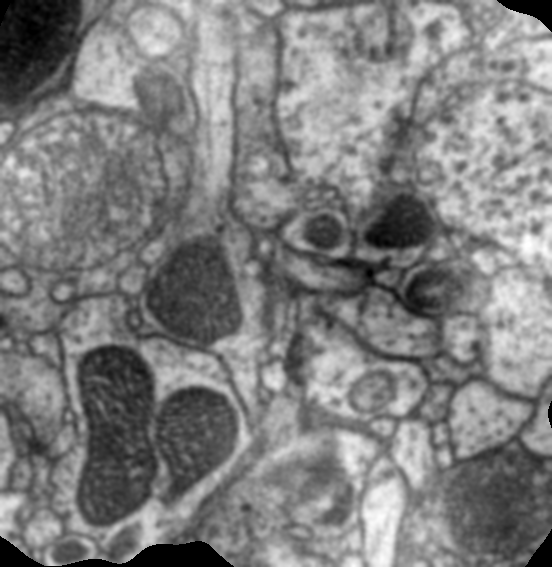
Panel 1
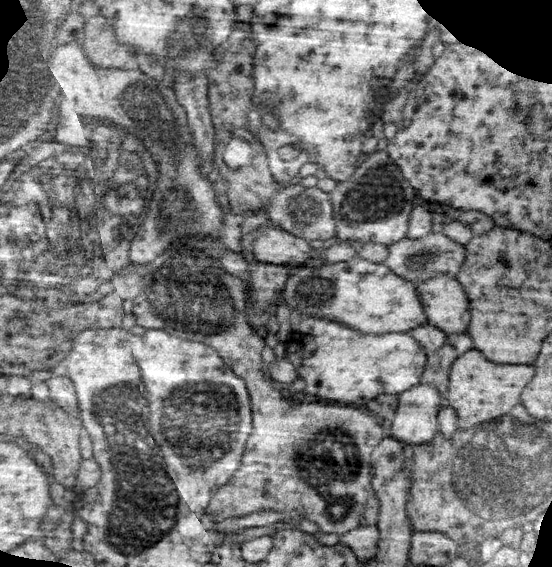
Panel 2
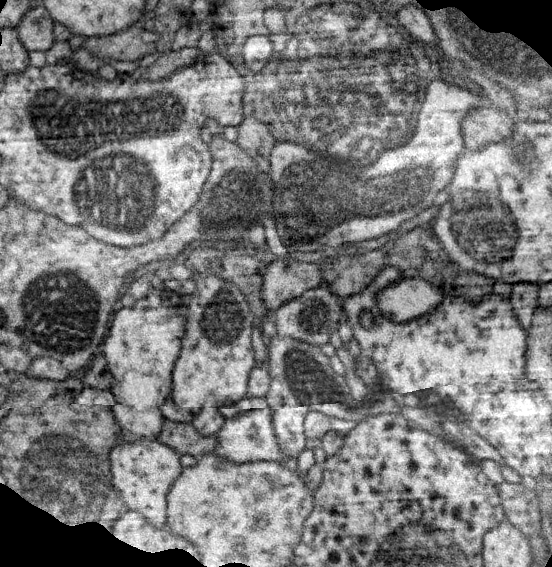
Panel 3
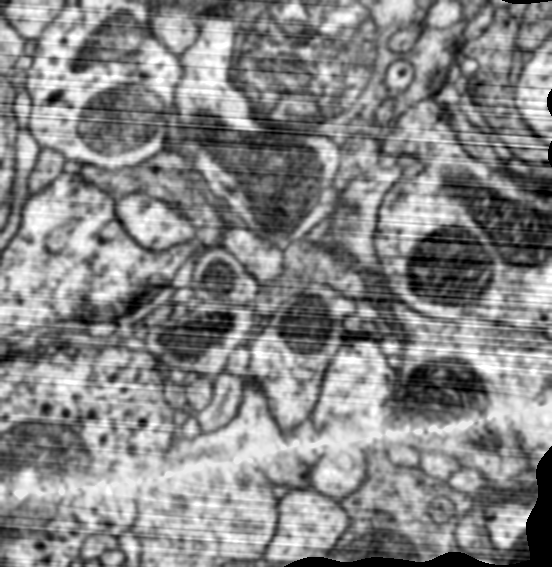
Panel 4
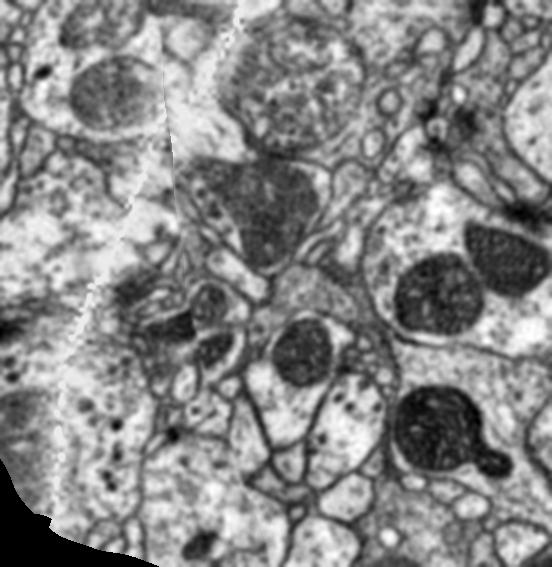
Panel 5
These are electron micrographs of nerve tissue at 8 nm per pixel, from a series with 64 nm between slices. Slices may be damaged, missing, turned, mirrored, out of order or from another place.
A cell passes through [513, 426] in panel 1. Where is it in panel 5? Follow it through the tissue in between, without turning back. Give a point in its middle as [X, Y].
[321, 551]

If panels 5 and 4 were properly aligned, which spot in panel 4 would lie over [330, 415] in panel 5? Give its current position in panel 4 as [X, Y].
[340, 385]

